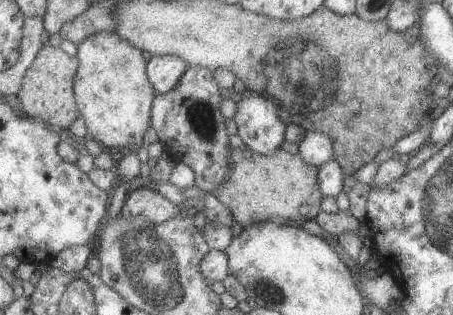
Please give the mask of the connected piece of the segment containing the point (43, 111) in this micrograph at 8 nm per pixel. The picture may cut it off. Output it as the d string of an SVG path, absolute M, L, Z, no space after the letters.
M48 44L42 47L33 65L26 71L22 90L16 95L25 114L65 131L68 126L72 126L72 122L81 117L75 93L75 78L80 65L78 56L67 54L59 46L52 47Z

